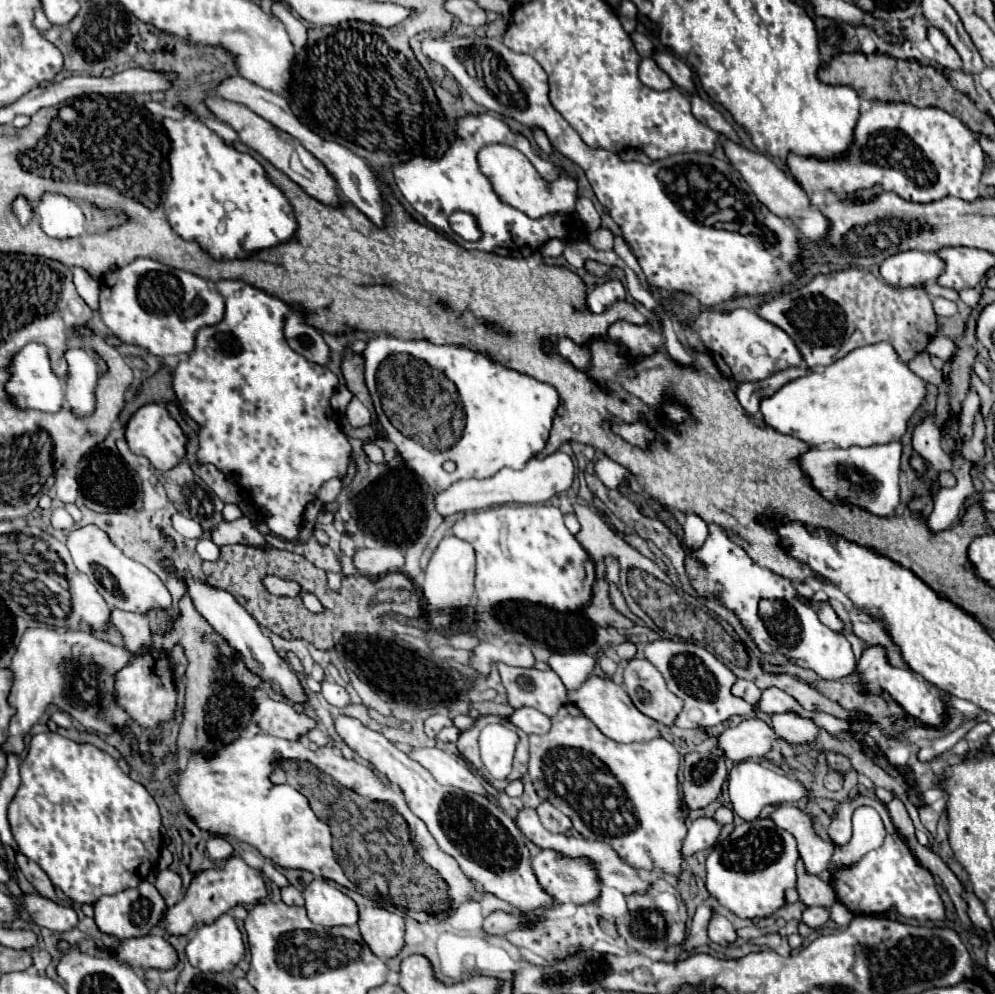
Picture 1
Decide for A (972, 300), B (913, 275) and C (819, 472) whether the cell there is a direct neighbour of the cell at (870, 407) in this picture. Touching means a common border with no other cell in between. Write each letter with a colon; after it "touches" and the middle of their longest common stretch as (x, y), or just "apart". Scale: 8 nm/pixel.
A: apart
B: apart
C: touches (856, 445)

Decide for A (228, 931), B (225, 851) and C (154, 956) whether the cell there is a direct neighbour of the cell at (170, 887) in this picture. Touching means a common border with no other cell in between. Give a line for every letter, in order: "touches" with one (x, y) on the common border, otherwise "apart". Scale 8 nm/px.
A: apart
B: apart
C: apart

